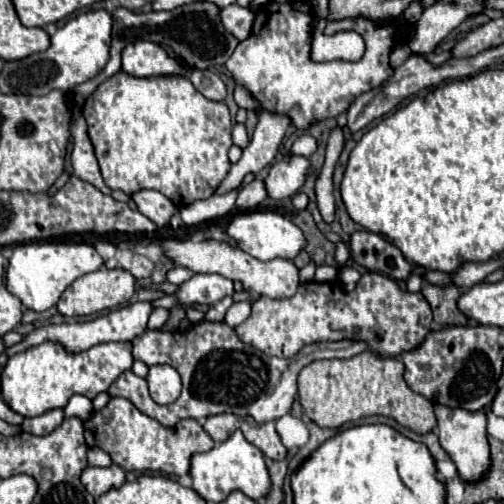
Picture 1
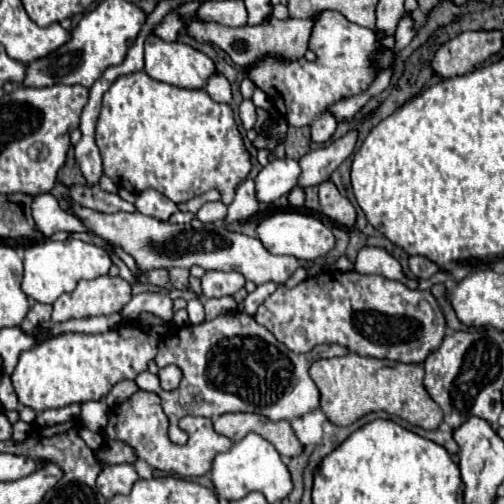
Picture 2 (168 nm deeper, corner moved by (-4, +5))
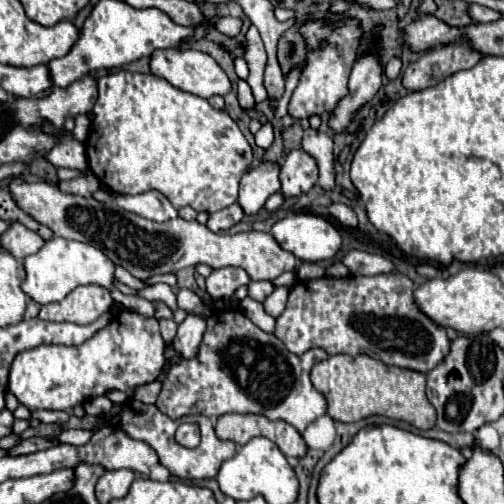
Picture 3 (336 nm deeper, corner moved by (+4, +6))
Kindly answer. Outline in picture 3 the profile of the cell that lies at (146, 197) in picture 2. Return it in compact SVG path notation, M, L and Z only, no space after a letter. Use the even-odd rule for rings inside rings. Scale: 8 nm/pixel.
M146 191L140 195L118 195L116 203L122 209L152 221L168 221L178 215L172 203L162 193L156 193L156 191Z

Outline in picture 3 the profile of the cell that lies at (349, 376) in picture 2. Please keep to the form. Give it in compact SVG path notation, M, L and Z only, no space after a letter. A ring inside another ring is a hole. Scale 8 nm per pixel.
M332 355L312 367L310 379L312 385L326 397L326 413L334 421L350 423L368 415L386 415L396 421L406 421L418 429L432 429L436 423L436 409L432 409L426 399L426 377L420 371L384 365L370 355Z

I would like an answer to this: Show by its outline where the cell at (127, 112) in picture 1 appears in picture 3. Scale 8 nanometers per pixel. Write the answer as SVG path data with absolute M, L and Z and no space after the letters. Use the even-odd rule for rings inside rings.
M118 71L98 79L98 99L92 113L94 119L86 139L88 167L108 189L122 195L156 189L164 193L176 209L188 205L208 213L216 213L236 201L240 177L252 163L252 147L226 111L210 107L202 97L176 89L162 77Z

